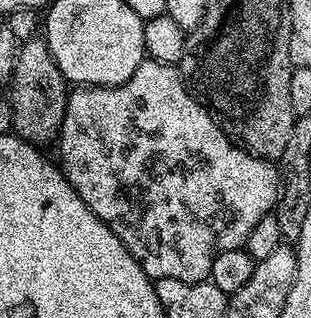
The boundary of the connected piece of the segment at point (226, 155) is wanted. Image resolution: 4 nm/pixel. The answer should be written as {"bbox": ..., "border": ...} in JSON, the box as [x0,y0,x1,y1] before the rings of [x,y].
{"bbox":[58,57,280,283],"border":[[[145,57],[134,69],[134,77],[117,87],[85,87],[77,86],[69,90],[68,100],[64,106],[64,120],[60,126],[58,144],[60,143],[60,159],[58,166],[70,181],[74,193],[86,201],[91,209],[111,231],[116,234],[118,241],[130,249],[134,261],[142,265],[149,279],[155,281],[174,277],[174,281],[187,283],[202,283],[211,276],[214,257],[218,253],[226,253],[230,249],[241,249],[247,244],[250,229],[262,221],[275,208],[276,200],[280,198],[280,176],[277,168],[267,159],[260,159],[245,151],[239,143],[233,141],[227,130],[218,122],[215,115],[184,86],[179,70],[173,64],[159,63]]]}

